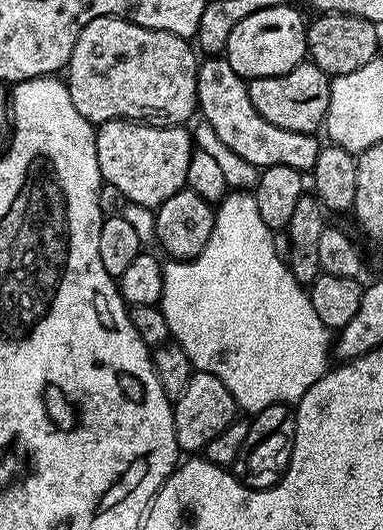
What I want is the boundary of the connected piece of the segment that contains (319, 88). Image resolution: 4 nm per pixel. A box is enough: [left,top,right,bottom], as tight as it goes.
[247,60,331,134]

